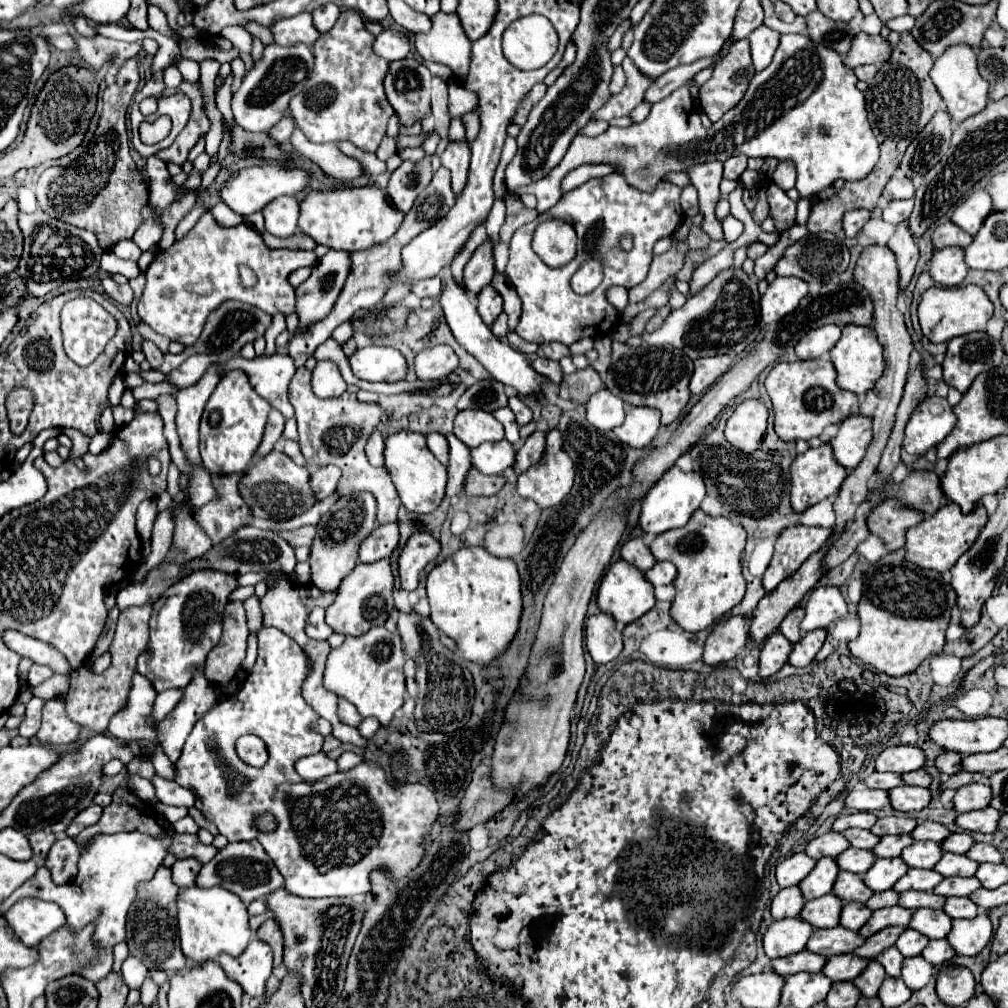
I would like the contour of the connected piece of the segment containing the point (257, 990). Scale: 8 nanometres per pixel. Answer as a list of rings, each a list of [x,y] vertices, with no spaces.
[[[261,940],[249,942],[241,956],[219,956],[217,962],[225,974],[243,986],[243,992],[249,996],[261,996],[267,978],[273,968],[273,952],[269,944]]]

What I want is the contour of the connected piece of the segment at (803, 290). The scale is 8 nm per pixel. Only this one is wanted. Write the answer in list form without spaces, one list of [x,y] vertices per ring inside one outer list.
[[[777,276],[767,292],[761,296],[761,318],[765,324],[773,324],[781,318],[785,318],[789,312],[793,312],[793,308],[797,308],[799,300],[805,298],[807,294],[807,282],[799,280],[799,278],[783,278]]]

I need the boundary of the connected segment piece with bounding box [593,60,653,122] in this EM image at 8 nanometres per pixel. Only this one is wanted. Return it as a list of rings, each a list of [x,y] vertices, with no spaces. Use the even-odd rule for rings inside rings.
[[[625,60],[623,70],[627,74],[627,84],[619,94],[611,94],[611,98],[603,104],[603,108],[599,108],[593,114],[593,120],[613,120],[617,116],[629,116],[629,112],[639,106],[643,102],[643,94],[649,88],[649,84],[653,82],[651,78],[643,76],[631,60]]]

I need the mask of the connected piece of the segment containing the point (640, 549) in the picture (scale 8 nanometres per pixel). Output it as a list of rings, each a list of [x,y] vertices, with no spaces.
[[[633,538],[633,540],[625,542],[625,544],[621,546],[621,558],[623,558],[627,564],[639,568],[641,572],[647,572],[647,570],[655,564],[655,556],[651,554],[651,550],[649,550],[647,544],[643,542],[643,538]]]

